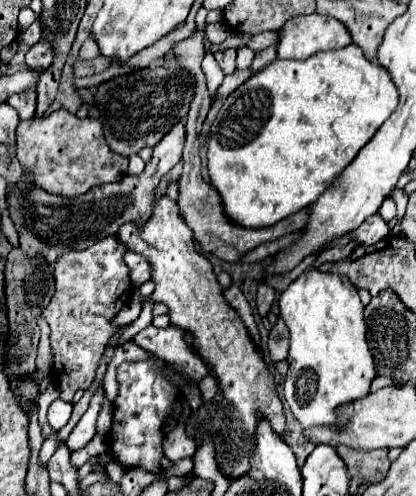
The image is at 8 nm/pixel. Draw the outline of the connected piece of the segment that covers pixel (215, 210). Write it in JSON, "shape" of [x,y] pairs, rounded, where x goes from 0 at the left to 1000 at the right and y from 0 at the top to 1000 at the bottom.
{"shape":[[[474,60],[459,77],[440,81],[435,89],[425,89],[416,101],[416,109],[430,113],[430,129],[440,137],[450,137],[464,157],[469,157],[469,202],[459,206],[459,222],[450,230],[450,286],[440,298],[440,351],[430,359],[430,395],[425,395],[425,415],[430,415],[430,435],[450,448],[450,456],[464,464],[464,484],[483,496],[488,508],[498,512],[517,512],[526,524],[536,528],[575,528],[594,508],[603,508],[613,496],[637,492],[637,488],[661,488],[671,480],[680,480],[685,472],[714,468],[733,456],[738,448],[738,423],[724,423],[675,448],[666,448],[661,456],[647,460],[623,460],[623,464],[599,464],[599,460],[579,460],[570,452],[550,452],[546,435],[536,435],[531,411],[526,411],[526,391],[507,379],[507,371],[498,371],[483,359],[483,323],[478,323],[478,262],[483,250],[502,226],[507,214],[507,190],[493,173],[493,149],[483,141],[483,121],[488,121],[488,69]]]}

